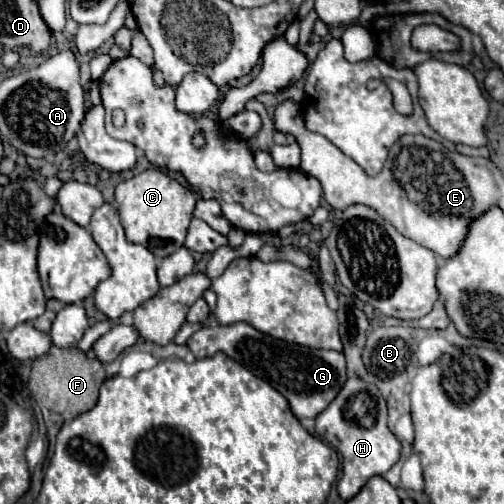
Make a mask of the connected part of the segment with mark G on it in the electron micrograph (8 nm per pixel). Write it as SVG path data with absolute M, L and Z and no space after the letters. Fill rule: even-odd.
M234 323L226 327L202 327L186 341L188 349L194 353L196 359L212 357L216 351L226 353L240 365L246 365L250 373L268 381L274 389L278 389L290 403L292 413L298 419L314 419L320 415L340 393L346 383L346 359L338 351L326 349L304 349L304 347L290 347L284 341L272 343L270 337L264 337L254 327L246 323Z

